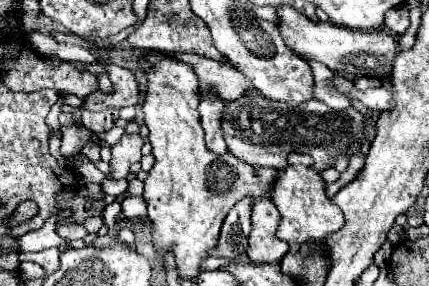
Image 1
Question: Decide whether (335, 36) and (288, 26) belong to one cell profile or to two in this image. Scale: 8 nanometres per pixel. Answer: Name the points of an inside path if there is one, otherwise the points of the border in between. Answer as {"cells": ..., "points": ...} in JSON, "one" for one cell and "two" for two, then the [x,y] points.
{"cells":"one","points":[[311,33]]}

